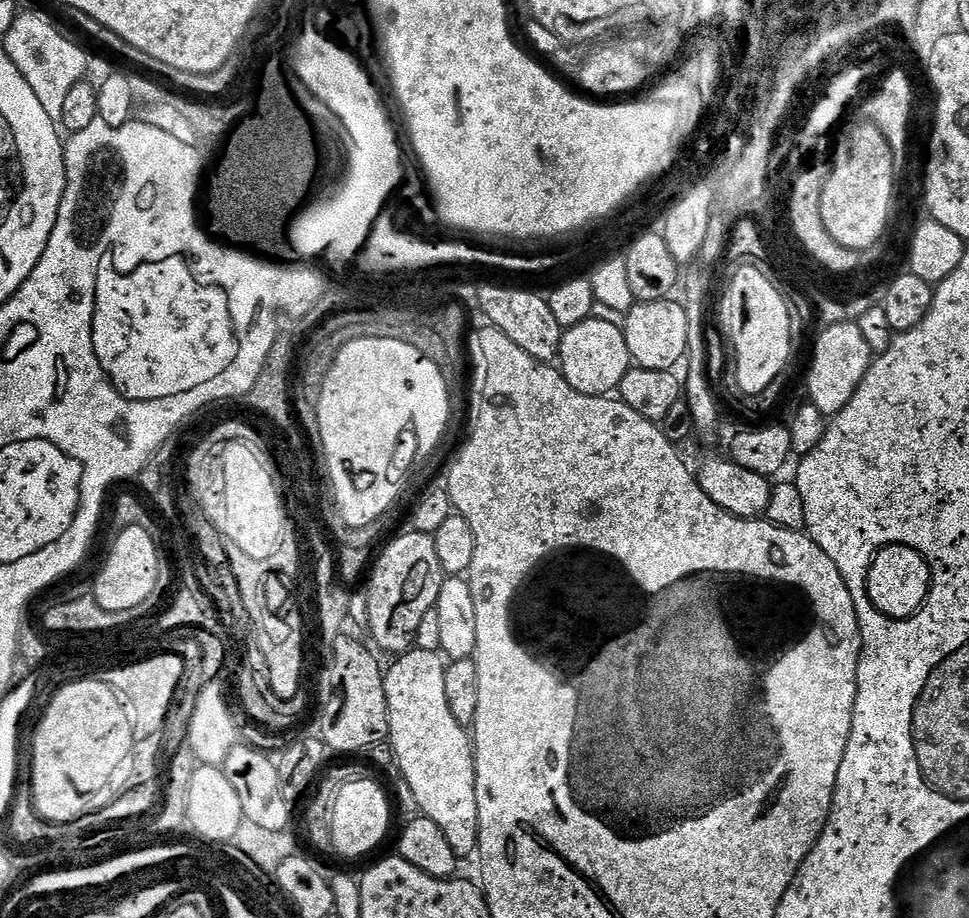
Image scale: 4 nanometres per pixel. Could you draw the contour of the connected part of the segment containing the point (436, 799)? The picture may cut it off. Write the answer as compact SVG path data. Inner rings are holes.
M413 647L405 656L397 655L384 674L386 706L388 707L388 740L396 755L402 781L410 786L419 811L428 816L446 834L457 858L475 857L480 847L480 823L478 822L478 794L476 793L476 754L474 740L469 729L464 728L450 714L446 703L446 660L440 652Z

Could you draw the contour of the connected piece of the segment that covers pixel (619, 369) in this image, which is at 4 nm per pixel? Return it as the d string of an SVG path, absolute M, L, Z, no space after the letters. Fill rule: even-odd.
M593 318L567 329L560 343L558 367L566 382L587 396L608 396L620 387L629 368L633 367L632 355L626 346L623 327L619 323Z

